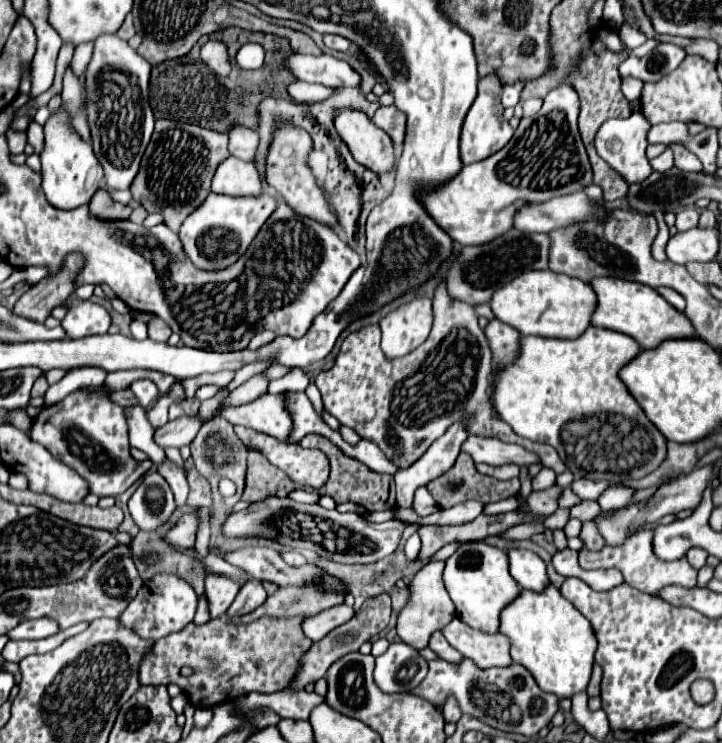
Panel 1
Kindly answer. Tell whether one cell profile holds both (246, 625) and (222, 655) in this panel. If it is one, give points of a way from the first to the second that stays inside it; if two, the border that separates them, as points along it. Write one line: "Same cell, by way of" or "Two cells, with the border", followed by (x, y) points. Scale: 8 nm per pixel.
Same cell, by way of (241, 646)

